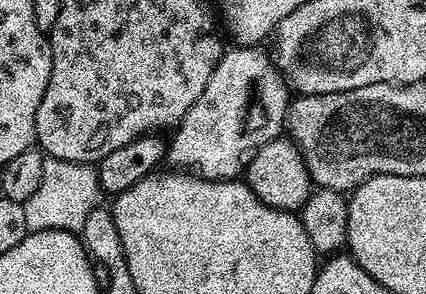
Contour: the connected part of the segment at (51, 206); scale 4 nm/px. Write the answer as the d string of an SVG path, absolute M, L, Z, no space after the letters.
M46 156L43 163L43 177L39 187L24 201L27 227L30 231L67 231L80 234L83 222L89 218L93 209L98 208L97 201L103 197L103 190L97 170L88 161L68 161Z

